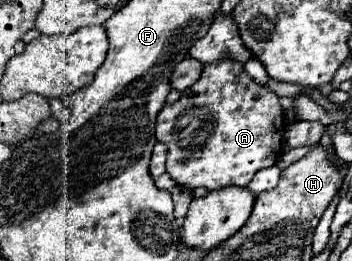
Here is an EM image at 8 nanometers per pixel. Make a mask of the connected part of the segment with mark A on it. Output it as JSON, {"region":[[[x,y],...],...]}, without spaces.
{"region":[[[234,60],[206,64],[200,80],[184,90],[178,102],[166,104],[156,120],[156,138],[168,146],[166,172],[190,190],[246,186],[260,168],[276,164],[282,136],[284,114],[278,96],[258,86]]]}

